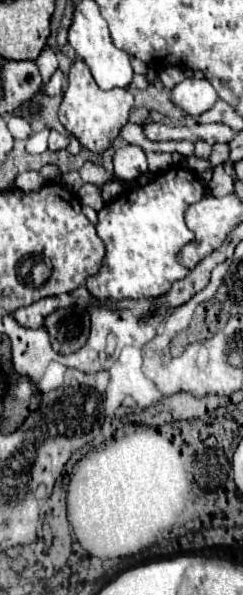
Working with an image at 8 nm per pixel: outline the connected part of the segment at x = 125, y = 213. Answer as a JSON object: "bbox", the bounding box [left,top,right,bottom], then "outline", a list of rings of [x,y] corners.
{"bbox":[86,166,206,302],"outline":[[[174,166],[138,190],[128,190],[114,202],[104,204],[96,230],[104,240],[106,256],[100,272],[86,280],[88,292],[98,302],[152,300],[164,296],[176,280],[188,274],[176,260],[178,250],[194,240],[194,234],[186,228],[184,212],[190,204],[206,196],[206,186],[194,172]]]}

